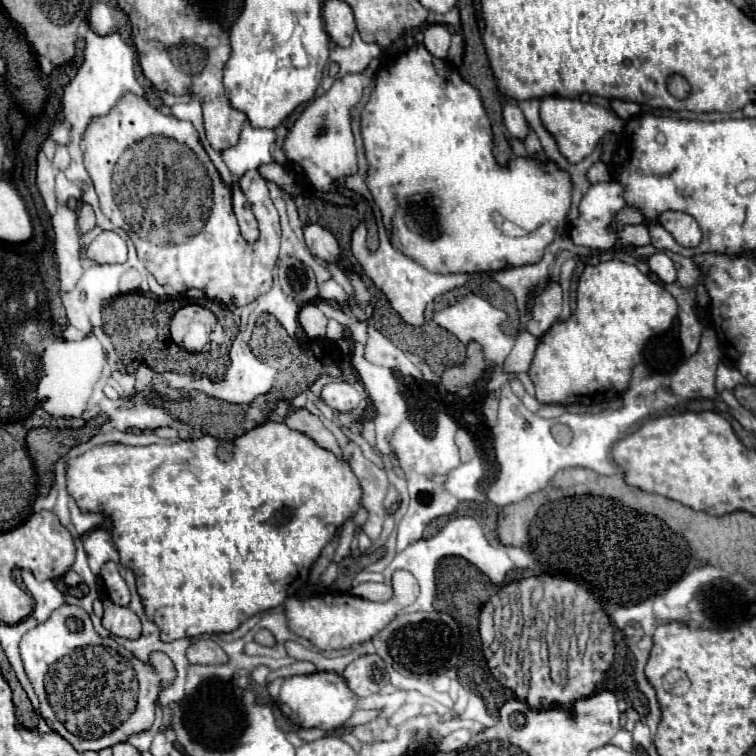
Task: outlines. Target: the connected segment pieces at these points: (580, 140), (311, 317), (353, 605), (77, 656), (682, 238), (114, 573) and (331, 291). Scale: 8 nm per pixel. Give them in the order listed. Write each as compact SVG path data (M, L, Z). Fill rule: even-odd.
M542 97L540 99L540 121L546 127L546 131L554 137L558 151L568 159L568 163L580 163L584 157L588 157L596 143L602 139L606 131L620 133L622 129L622 119L612 115L608 109L592 103L582 103L580 99L568 99L568 97Z
M314 303L302 305L302 309L298 313L298 321L300 321L302 329L306 331L306 335L310 339L326 335L326 323L328 323L328 319L324 317L324 313Z
M396 571L394 597L388 603L372 603L362 597L354 597L350 593L326 593L308 599L288 597L282 607L288 619L288 629L296 637L308 639L318 651L332 651L332 649L348 649L352 645L360 645L368 641L402 609L412 605L416 597L418 597L418 581L414 579L414 575L408 571Z
M76 605L58 607L48 621L30 629L20 641L20 655L28 679L40 699L44 721L60 731L64 727L74 737L64 737L76 751L102 751L144 733L154 723L160 685L168 685L176 671L162 653L152 653L152 665L136 659L112 637L100 637L88 613ZM82 665L82 667L80 667ZM86 665L86 667L84 667ZM142 693L142 723L132 723L126 733L114 733L136 711Z
M666 211L658 217L658 223L662 223L684 247L696 247L702 239L702 232L696 220L686 213Z
M114 561L104 563L100 575L104 579L104 587L106 587L108 597L118 605L128 605L130 603L130 589L128 589L126 581L122 579L122 575L118 573L116 563Z
M324 281L322 287L320 287L320 297L326 299L326 301L338 301L338 303L348 303L348 297L344 293L344 289L336 283L336 281Z

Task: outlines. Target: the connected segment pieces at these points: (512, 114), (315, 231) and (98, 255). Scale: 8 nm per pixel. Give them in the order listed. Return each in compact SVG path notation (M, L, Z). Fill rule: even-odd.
M504 103L504 125L510 131L510 135L516 137L518 141L524 141L530 133L524 113L516 103Z
M308 225L304 229L304 237L306 237L308 251L312 255L318 255L318 257L328 259L328 261L338 261L340 247L338 247L338 241L334 239L334 235L330 231L326 231L320 225Z
M102 231L86 249L86 255L96 263L124 263L128 257L126 241L114 231Z

